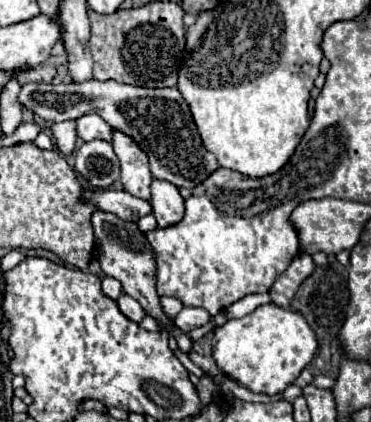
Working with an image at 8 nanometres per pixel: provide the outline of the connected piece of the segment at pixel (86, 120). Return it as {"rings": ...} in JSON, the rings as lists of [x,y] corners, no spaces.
{"rings":[[[86,114],[82,118],[76,120],[78,122],[78,136],[86,142],[90,140],[106,140],[112,142],[112,128],[110,124],[106,124],[102,118],[98,118],[98,114]]]}

